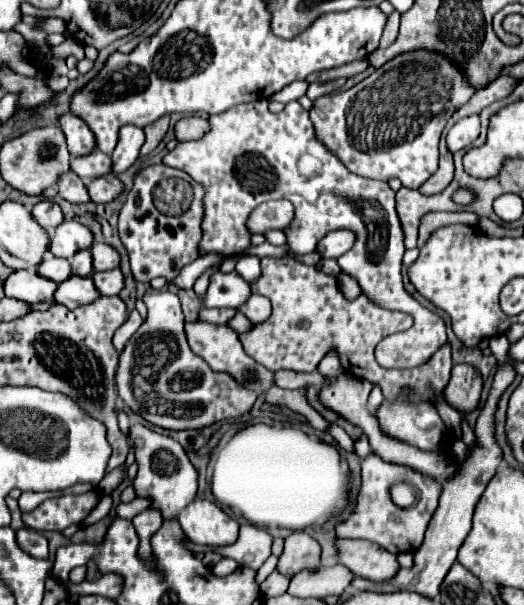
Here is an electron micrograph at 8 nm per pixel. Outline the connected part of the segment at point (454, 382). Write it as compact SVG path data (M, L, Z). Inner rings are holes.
M456 364L452 368L452 378L444 388L448 404L456 406L460 412L468 414L478 406L480 392L482 392L482 376L470 364Z

